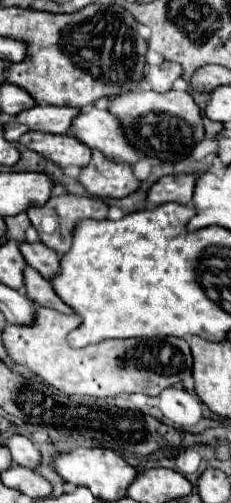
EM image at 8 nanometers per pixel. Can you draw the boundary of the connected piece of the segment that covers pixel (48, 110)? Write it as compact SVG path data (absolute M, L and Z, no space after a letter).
M32 107L16 115L18 123L28 125L32 131L46 131L46 133L68 133L72 127L72 119L80 113L78 107Z

